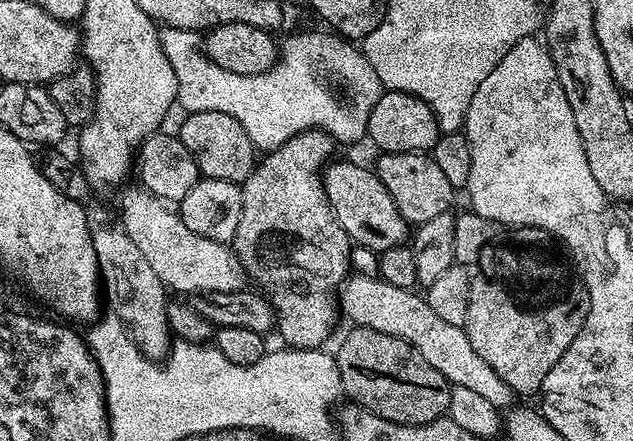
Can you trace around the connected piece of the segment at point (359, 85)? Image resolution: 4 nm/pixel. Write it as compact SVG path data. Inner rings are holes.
M165 27L161 29L161 46L163 55L175 70L177 84L176 104L185 108L186 114L199 111L223 111L223 115L231 115L231 119L239 119L243 131L247 131L247 139L251 139L254 150L268 151L278 149L287 139L299 135L308 129L322 129L331 135L338 146L357 145L366 140L369 132L369 116L379 103L383 86L379 75L375 75L375 67L367 63L365 54L356 44L347 43L346 38L332 32L301 33L294 31L284 38L279 45L277 61L266 73L259 75L235 75L235 71L227 71L219 67L219 63L212 61L205 54L203 37L198 30L180 29L179 27ZM325 77L338 77L345 81L345 101L340 101L329 90Z

